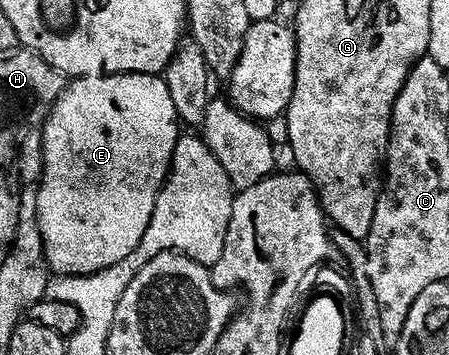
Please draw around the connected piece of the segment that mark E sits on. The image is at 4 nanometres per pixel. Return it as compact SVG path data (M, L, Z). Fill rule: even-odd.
M86 75L76 77L65 86L51 111L47 112L42 123L44 132L44 176L38 184L38 221L40 232L44 238L44 255L48 258L49 268L57 276L95 275L97 271L105 271L118 261L126 261L134 249L146 237L146 229L154 217L156 198L160 196L162 176L171 168L174 149L182 134L182 124L174 109L174 100L170 98L170 89L164 84L160 75Z

